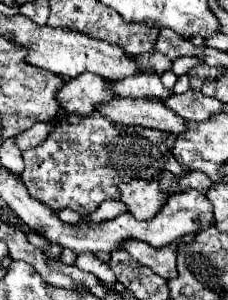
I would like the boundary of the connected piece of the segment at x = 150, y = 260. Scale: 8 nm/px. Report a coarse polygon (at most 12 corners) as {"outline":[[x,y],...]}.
{"outline":[[128,239],[124,249],[164,279],[176,277],[176,243]]}

